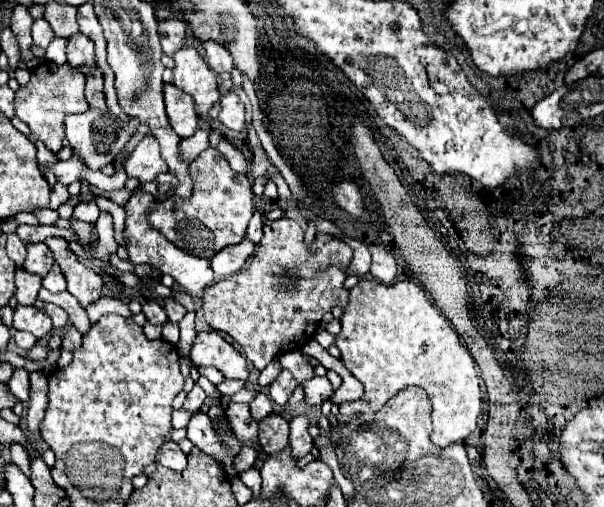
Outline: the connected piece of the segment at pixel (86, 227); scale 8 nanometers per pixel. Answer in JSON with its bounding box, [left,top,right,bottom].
[71,220,95,246]

